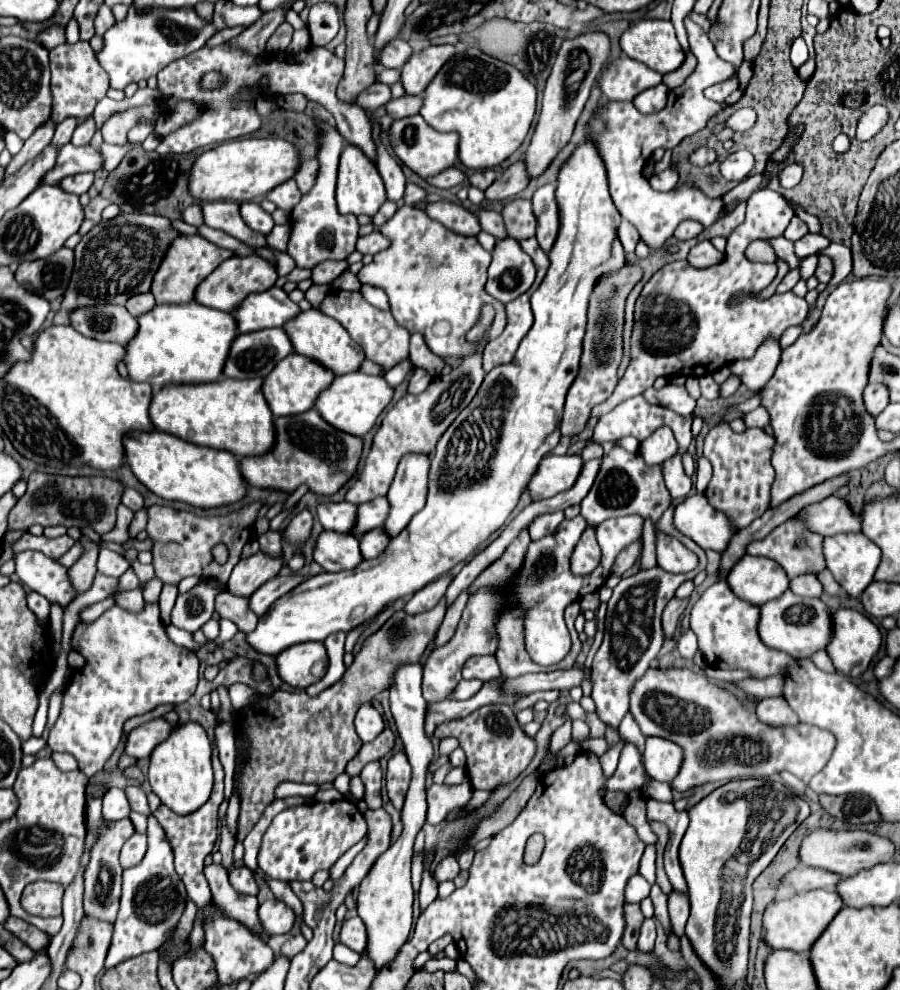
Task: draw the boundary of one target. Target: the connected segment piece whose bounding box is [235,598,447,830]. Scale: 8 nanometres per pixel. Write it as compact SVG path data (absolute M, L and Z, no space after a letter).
M445 598L433 610L417 616L409 616L399 610L379 632L365 640L363 650L355 656L355 662L347 668L345 676L319 696L311 698L305 692L275 690L269 696L257 696L247 708L237 712L239 738L247 746L245 752L237 754L235 766L235 790L241 802L237 825L247 824L251 830L263 810L275 800L273 790L281 782L325 784L345 772L347 762L363 746L353 726L359 706L387 690L391 674L399 664L419 662L423 658L423 652L435 638L445 612Z

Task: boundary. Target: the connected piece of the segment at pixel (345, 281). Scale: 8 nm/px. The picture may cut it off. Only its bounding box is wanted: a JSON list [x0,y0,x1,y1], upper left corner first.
[331,272,361,290]

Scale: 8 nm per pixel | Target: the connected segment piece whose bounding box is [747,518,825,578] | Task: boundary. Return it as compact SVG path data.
M795 518L777 526L771 534L767 534L761 542L751 542L747 546L747 554L753 554L753 556L765 556L765 558L771 558L775 560L785 572L789 578L793 576L799 576L799 574L817 574L819 570L825 568L825 558L821 556L821 542L823 542L823 536L817 536L817 534L811 534L809 530L803 528L803 524L799 524Z

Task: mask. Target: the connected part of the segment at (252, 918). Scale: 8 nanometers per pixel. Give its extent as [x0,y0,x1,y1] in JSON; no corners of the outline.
[205,864,269,936]

